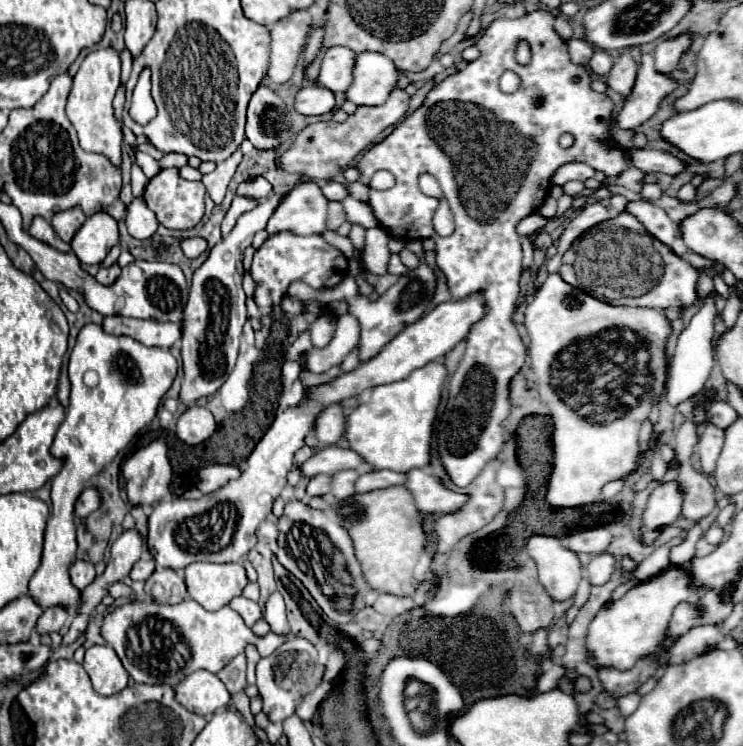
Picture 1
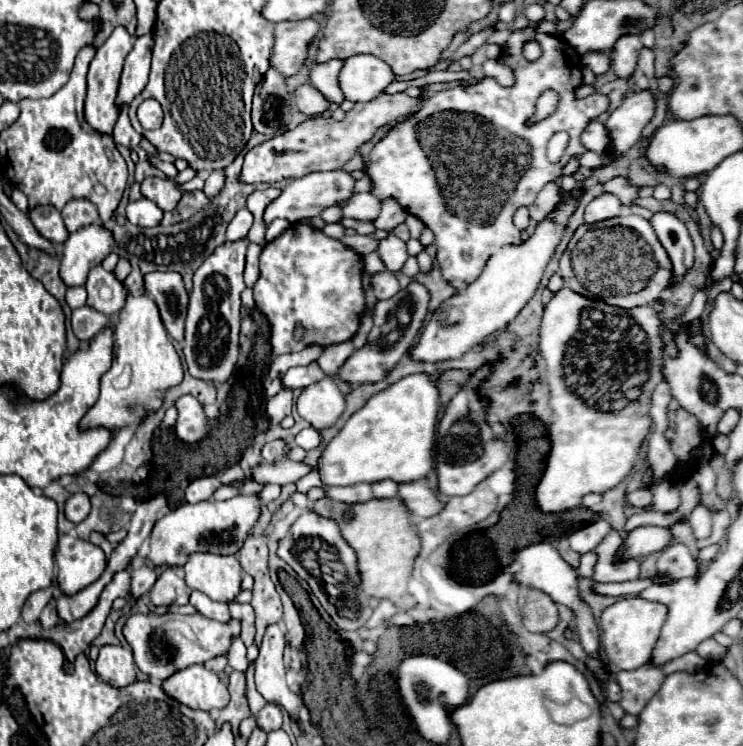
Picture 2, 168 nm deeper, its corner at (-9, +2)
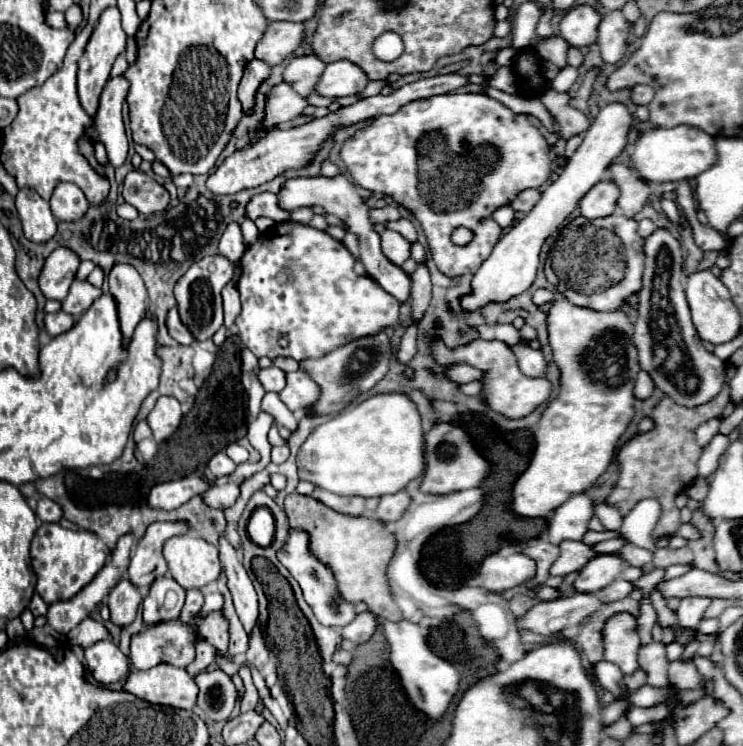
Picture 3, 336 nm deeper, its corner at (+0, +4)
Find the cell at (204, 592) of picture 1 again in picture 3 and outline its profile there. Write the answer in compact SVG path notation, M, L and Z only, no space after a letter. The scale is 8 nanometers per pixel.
M177 535L165 541L163 555L169 573L183 589L199 589L221 575L219 551L195 535Z

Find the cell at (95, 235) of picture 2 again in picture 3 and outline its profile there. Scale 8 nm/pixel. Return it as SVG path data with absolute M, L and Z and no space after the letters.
M55 249L47 257L39 275L39 289L45 299L63 301L63 297L69 293L77 267L79 257L75 257L75 253L71 253L69 249Z

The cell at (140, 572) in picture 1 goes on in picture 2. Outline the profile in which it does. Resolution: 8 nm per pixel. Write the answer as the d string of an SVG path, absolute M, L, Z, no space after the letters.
M142 565L136 569L136 575L132 575L132 587L130 593L132 597L140 597L142 593L150 591L150 587L154 585L158 577L158 569L154 565Z

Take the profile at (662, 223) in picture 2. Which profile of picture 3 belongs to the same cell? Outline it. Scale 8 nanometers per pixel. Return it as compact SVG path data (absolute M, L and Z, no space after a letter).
M657 229L649 239L645 239L643 253L643 287L637 293L639 317L633 323L633 345L639 353L639 367L645 369L653 377L655 387L659 387L675 403L683 407L699 407L719 393L725 365L701 345L701 339L691 325L691 313L681 285L683 257L679 241L667 229Z

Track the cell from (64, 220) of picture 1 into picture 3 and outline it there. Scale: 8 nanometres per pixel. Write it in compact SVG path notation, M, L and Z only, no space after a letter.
M57 183L49 203L59 221L75 221L75 217L83 217L89 207L83 191L75 183Z

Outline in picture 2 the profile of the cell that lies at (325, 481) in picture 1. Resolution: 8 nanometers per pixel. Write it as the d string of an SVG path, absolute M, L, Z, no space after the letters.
M428 373L408 375L396 381L394 385L386 387L384 391L372 395L368 403L348 419L342 431L324 449L318 463L318 473L322 477L322 483L326 487L354 485L360 481L374 483L382 479L404 483L404 481L426 477L434 467L432 447L434 447L434 433L436 433L436 421L438 421L438 399L440 399L438 383Z

